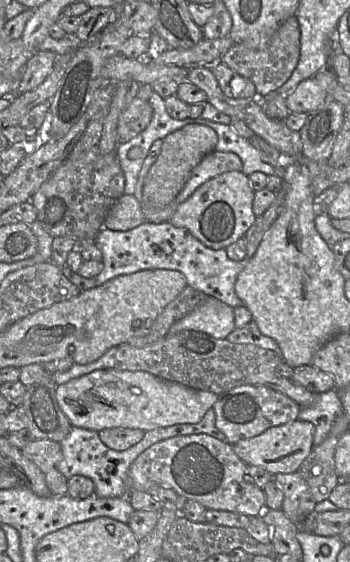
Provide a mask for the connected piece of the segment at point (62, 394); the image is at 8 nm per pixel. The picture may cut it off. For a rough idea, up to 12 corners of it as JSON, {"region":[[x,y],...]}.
{"region":[[146,371],[57,385],[73,426],[197,423],[219,395]]}

